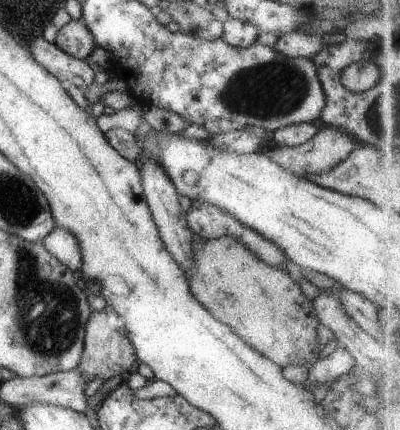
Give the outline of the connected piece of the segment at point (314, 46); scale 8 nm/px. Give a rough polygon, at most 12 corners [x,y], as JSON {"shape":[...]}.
{"shape":[[344,33],[280,36],[273,48],[289,58],[315,56],[346,40]]}

